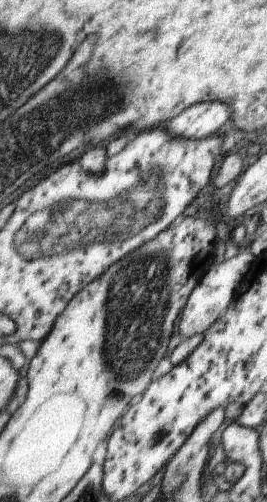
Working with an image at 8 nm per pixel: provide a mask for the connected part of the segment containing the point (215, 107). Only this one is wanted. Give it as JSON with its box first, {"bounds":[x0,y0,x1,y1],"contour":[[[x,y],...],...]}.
{"bounds":[165,101,233,140],"contour":[[[211,101],[211,103],[193,105],[165,127],[174,136],[200,140],[217,134],[217,131],[223,125],[227,125],[232,117],[233,108],[229,103]]]}

